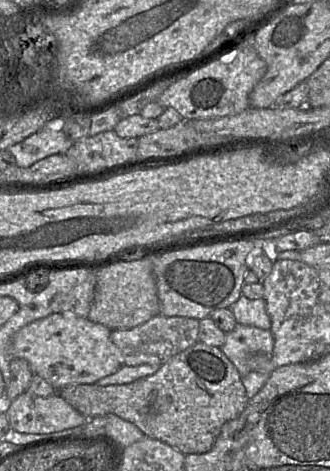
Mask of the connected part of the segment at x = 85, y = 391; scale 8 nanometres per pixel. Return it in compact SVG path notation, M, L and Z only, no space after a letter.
M198 341L185 351L172 357L158 371L129 384L98 386L96 384L68 385L57 393L87 419L115 414L137 426L146 437L159 440L184 455L209 452L221 432L222 426L237 418L249 398L238 370L218 347Z

